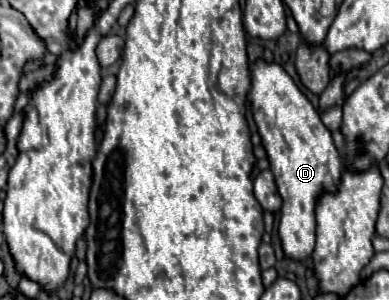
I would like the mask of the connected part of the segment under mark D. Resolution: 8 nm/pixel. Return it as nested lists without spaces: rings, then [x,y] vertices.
[[[258,61],[252,67],[252,91],[248,97],[282,197],[278,227],[282,249],[288,259],[310,257],[316,239],[316,203],[324,193],[336,193],[340,189],[344,171],[342,157],[334,147],[330,131],[320,121],[318,111],[280,65]]]

